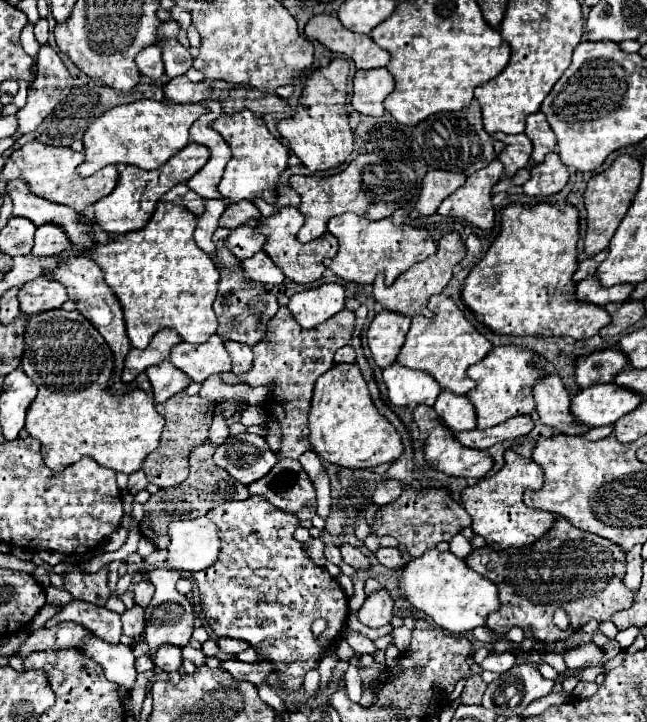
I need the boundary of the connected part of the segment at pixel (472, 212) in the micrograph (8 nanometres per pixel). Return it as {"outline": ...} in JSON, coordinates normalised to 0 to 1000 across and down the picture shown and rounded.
{"outline":[[[771,222],[756,224],[756,230],[725,244],[722,252],[713,260],[706,260],[706,266],[694,269],[682,280],[675,296],[713,302],[743,319],[756,319],[765,310],[765,291],[759,285],[759,260],[771,252],[774,238],[777,227]]]}

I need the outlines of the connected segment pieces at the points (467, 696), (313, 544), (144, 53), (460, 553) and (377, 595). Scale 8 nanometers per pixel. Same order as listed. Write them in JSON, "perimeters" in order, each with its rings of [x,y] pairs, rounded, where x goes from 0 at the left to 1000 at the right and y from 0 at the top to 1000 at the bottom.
{"perimeters":[[[[725,936],[722,947],[719,947],[716,958],[713,958],[713,972],[716,975],[740,975],[750,953],[753,953],[753,947],[747,945],[743,936]]],[[[487,745],[487,748],[474,751],[471,756],[474,756],[474,767],[484,773],[484,778],[487,778],[490,784],[502,784],[502,770],[499,770],[502,753],[499,753],[493,745]]],[[[233,61],[230,66],[218,69],[209,80],[215,100],[230,108],[249,108],[252,105],[252,83],[249,83],[249,66]]],[[[713,740],[694,751],[694,762],[706,770],[706,773],[719,773],[725,765],[728,765],[728,753],[722,745],[716,745]]],[[[583,817],[570,823],[561,834],[561,839],[552,845],[552,856],[558,864],[570,870],[586,870],[604,861],[604,848],[607,848],[607,831],[598,817]]]]}

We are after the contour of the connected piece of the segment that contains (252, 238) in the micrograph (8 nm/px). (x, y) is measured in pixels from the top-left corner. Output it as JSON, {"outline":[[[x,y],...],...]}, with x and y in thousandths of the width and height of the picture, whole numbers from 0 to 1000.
{"outline":[[[376,310],[372,316],[360,316],[348,332],[348,341],[369,360],[379,360],[379,357],[391,355],[394,349],[400,349],[406,343],[406,338],[410,338],[410,327],[394,321],[394,316],[388,316],[385,310]]]}

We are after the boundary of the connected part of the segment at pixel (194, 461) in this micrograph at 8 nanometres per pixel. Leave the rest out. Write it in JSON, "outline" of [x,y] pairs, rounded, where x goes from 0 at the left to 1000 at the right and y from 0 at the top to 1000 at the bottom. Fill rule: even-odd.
{"outline":[[[323,612],[298,620],[298,626],[292,632],[292,648],[295,651],[292,651],[289,665],[280,668],[277,673],[267,673],[267,676],[255,676],[255,679],[249,676],[243,684],[233,684],[233,690],[221,698],[224,715],[215,726],[215,734],[227,748],[233,748],[240,753],[240,759],[246,759],[246,762],[258,759],[258,753],[261,753],[261,742],[258,742],[261,723],[308,717],[308,715],[317,715],[329,701],[335,701],[342,695],[385,690],[382,673],[369,670],[345,648],[329,643],[329,637],[326,637],[329,626],[332,626],[332,618]]]}

